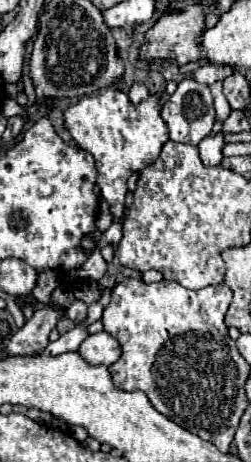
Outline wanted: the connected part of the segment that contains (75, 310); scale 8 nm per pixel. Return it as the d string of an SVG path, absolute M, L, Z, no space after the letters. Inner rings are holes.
M74 301L70 307L68 307L68 311L66 311L66 315L74 321L74 323L78 323L78 321L82 321L82 317L86 317L86 303L82 303L82 301Z

